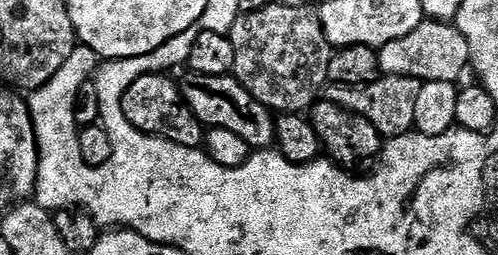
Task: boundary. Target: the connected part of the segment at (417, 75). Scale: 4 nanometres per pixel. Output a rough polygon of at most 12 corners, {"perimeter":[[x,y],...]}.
{"perimeter":[[424,21],[378,48],[383,75],[458,84],[469,41]]}

